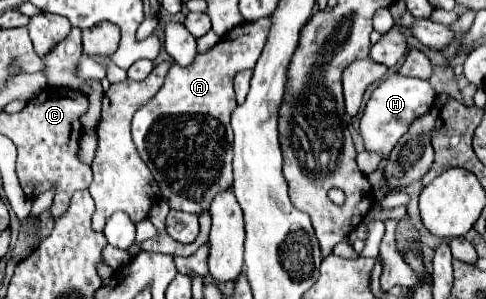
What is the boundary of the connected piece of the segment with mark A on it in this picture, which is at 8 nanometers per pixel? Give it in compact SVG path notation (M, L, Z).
M271 17L257 19L251 23L241 23L241 25L233 27L213 49L197 55L193 65L189 65L189 67L173 65L169 69L169 75L167 75L161 91L133 115L133 125L131 125L133 143L139 151L139 157L145 161L145 165L153 171L155 179L159 181L159 187L163 193L161 199L169 207L189 211L189 213L201 213L203 209L207 209L211 205L211 199L221 189L225 189L233 183L233 175L231 175L233 129L229 125L231 111L235 109L233 79L237 75L237 71L255 67L255 63L265 47L269 27L271 27Z

